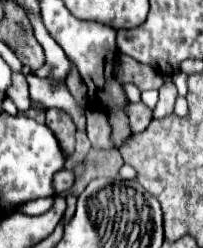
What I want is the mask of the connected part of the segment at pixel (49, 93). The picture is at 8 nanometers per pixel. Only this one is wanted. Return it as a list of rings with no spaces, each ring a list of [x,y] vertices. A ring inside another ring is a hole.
[[[28,74],[26,76],[28,84],[30,84],[30,94],[32,94],[32,100],[38,100],[42,102],[44,106],[54,106],[54,108],[60,108],[64,112],[68,112],[76,124],[78,130],[84,130],[86,128],[86,118],[84,114],[80,112],[78,104],[74,102],[72,94],[68,92],[68,86],[66,86],[66,80],[64,82],[54,82],[54,80],[46,80],[46,78],[38,78],[34,74]]]

